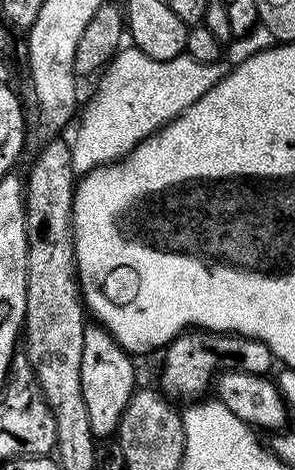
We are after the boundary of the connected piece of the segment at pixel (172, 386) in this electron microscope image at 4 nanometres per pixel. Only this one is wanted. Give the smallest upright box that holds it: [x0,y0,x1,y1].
[159,332,274,400]

